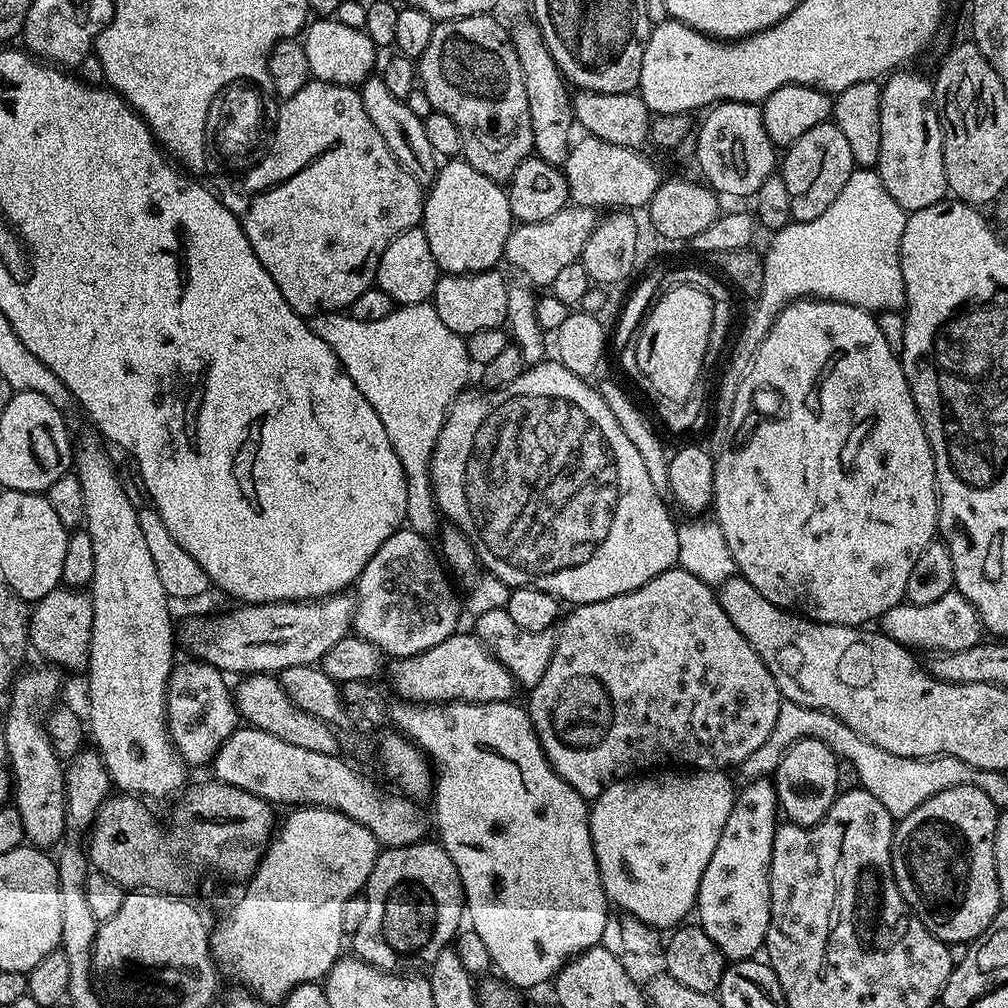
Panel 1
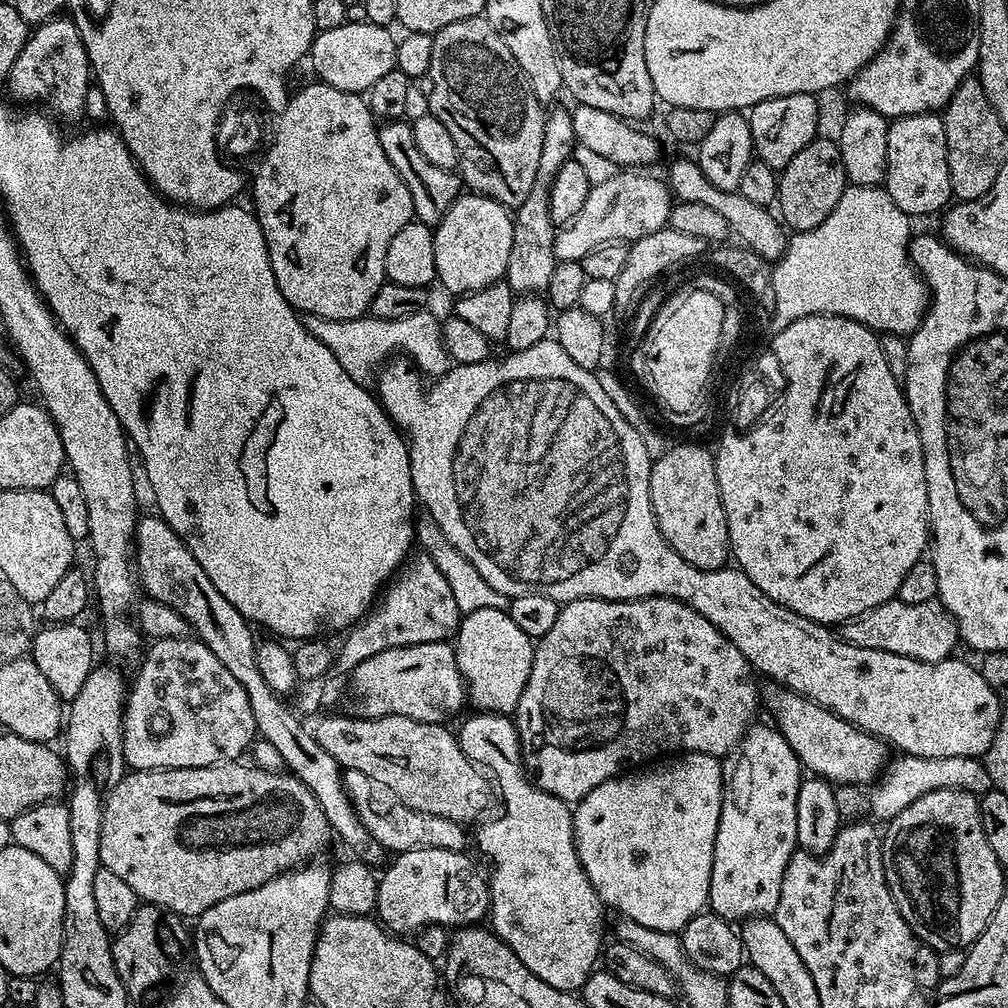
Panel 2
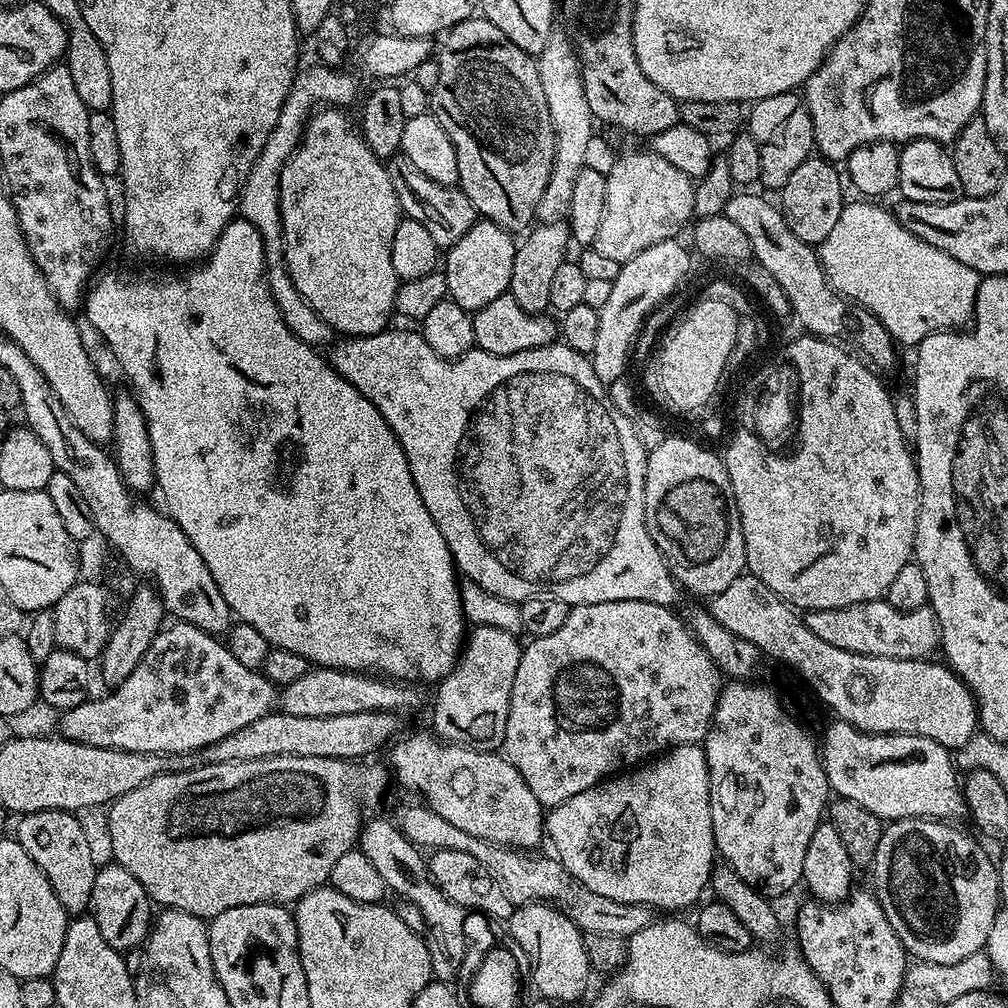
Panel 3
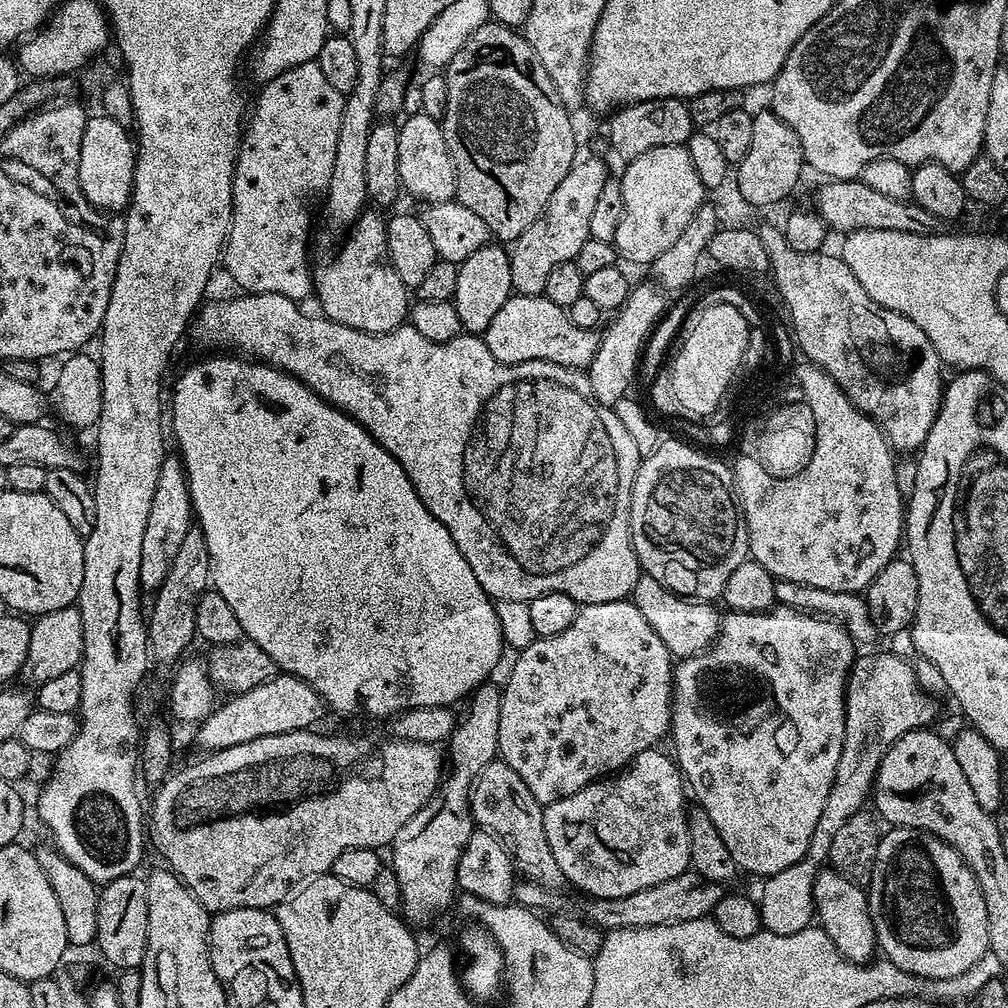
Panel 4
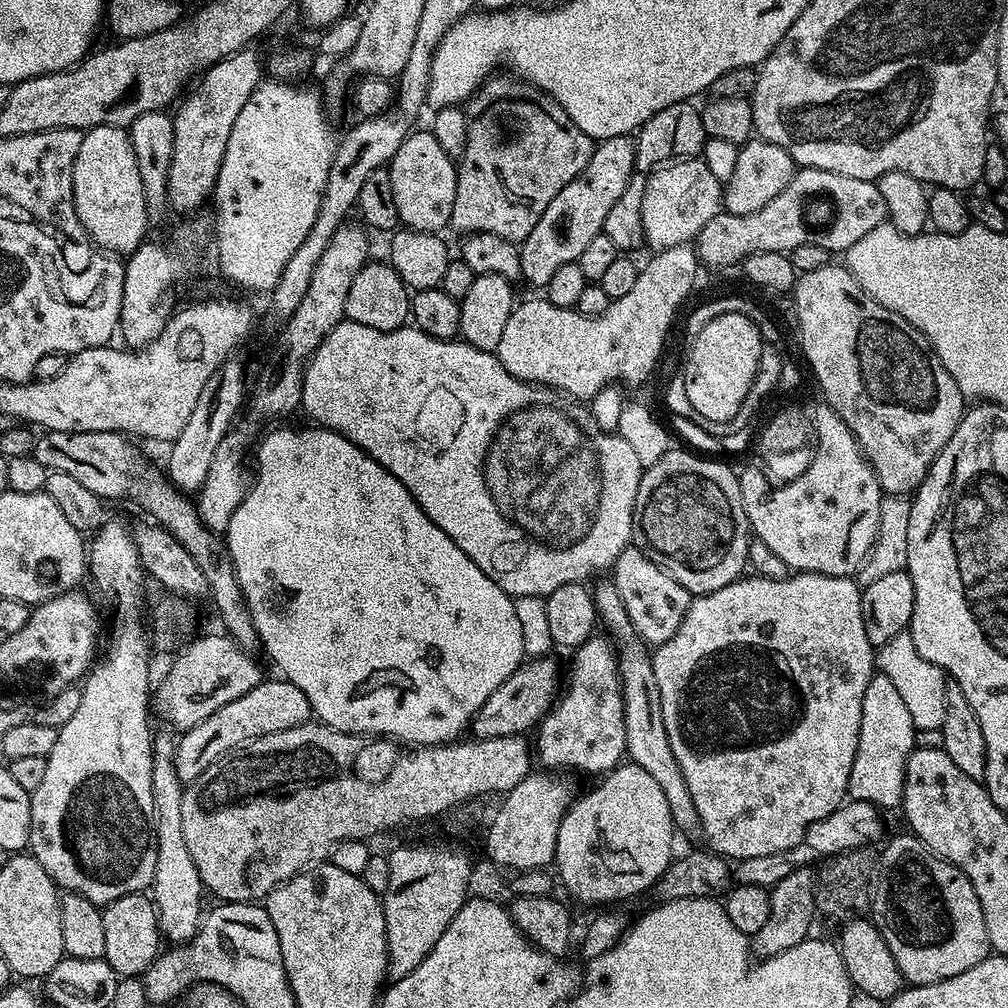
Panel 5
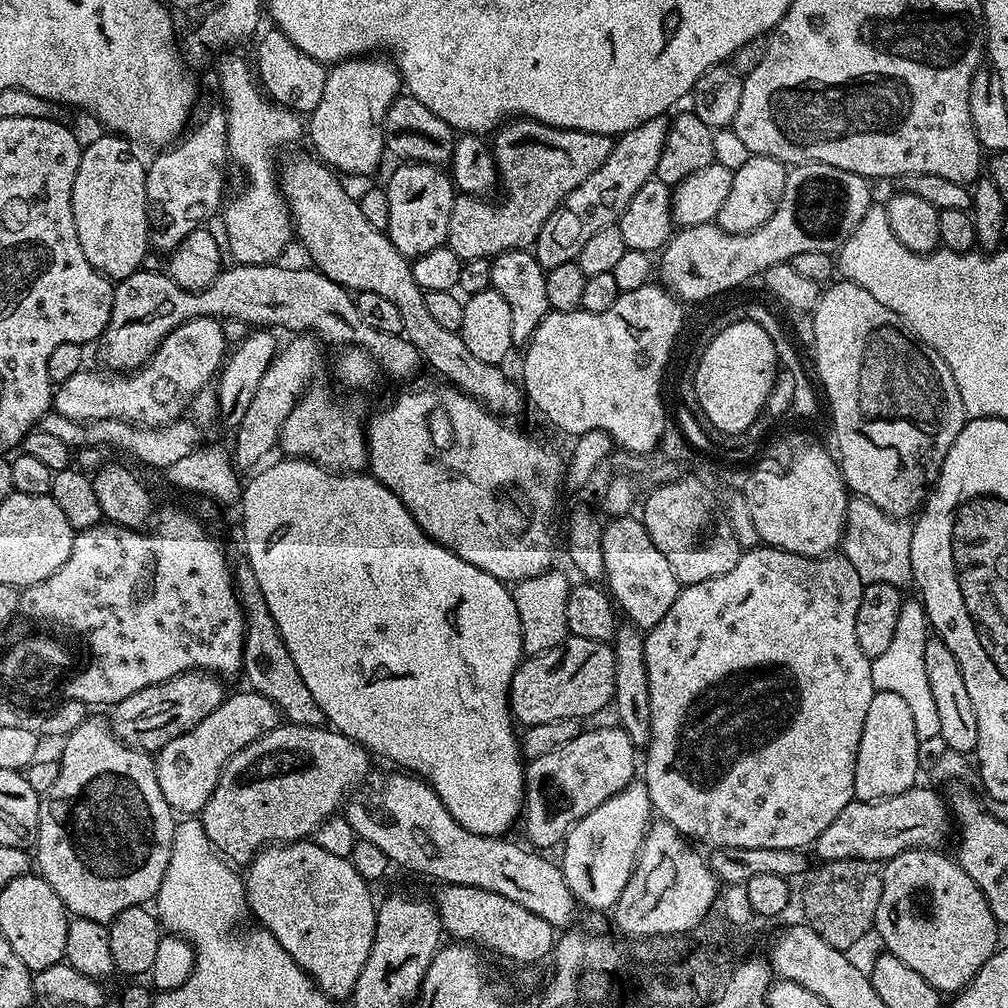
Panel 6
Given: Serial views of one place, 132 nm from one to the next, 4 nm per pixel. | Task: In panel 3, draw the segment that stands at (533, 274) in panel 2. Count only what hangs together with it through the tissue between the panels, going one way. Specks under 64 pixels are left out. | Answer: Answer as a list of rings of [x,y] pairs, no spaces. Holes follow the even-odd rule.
[[[553,35],[551,40],[540,52],[536,60],[538,78],[542,78],[542,90],[545,91],[546,104],[550,109],[551,125],[555,132],[555,165],[551,168],[550,181],[542,194],[542,199],[536,211],[537,219],[543,223],[563,219],[569,210],[571,195],[574,192],[574,180],[585,165],[586,147],[588,140],[594,135],[593,126],[596,126],[589,102],[586,101],[585,86],[582,85],[580,62],[576,59],[576,49],[567,35]]]

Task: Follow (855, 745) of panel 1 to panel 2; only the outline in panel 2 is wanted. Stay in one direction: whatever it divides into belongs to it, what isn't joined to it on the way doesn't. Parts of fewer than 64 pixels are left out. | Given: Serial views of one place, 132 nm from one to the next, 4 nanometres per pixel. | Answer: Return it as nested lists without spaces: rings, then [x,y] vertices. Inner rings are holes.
[[[900,754],[887,765],[878,783],[871,789],[871,815],[880,822],[893,820],[906,806],[910,806],[918,798],[943,788],[961,788],[973,792],[977,798],[985,792],[993,791],[994,785],[986,770],[983,759],[975,756],[959,756],[958,758],[922,758]]]

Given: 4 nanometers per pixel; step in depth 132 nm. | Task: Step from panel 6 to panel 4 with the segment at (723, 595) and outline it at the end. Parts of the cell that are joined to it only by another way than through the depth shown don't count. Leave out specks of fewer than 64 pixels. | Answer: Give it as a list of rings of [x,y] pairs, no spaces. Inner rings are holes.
[[[773,606],[763,612],[725,611],[720,621],[720,635],[701,655],[704,664],[724,660],[724,664],[764,668],[764,676],[776,684],[776,696],[780,696],[780,704],[784,704],[784,712],[788,712],[788,720],[784,720],[784,728],[776,728],[776,736],[772,736],[772,732],[736,736],[736,732],[728,732],[728,728],[720,728],[720,740],[704,740],[708,728],[700,724],[696,684],[692,684],[700,660],[690,656],[675,665],[670,740],[672,744],[680,740],[680,750],[674,754],[674,759],[677,764],[684,760],[680,770],[682,773],[688,768],[682,774],[687,787],[691,795],[692,792],[696,795],[695,803],[710,814],[710,822],[714,822],[718,834],[722,834],[722,842],[726,842],[730,854],[734,854],[737,869],[744,871],[745,868],[759,878],[767,878],[778,874],[778,870],[794,866],[803,858],[810,846],[810,834],[814,834],[814,826],[818,826],[818,818],[822,818],[822,806],[826,806],[826,794],[830,794],[838,770],[838,758],[842,758],[842,742],[846,734],[844,691],[848,685],[848,673],[858,659],[858,645],[847,630],[833,620],[797,608]]]

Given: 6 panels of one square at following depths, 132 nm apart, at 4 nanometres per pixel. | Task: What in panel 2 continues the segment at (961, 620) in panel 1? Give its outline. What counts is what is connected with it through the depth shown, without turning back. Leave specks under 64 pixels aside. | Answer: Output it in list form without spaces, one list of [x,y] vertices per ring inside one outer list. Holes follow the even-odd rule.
[[[900,599],[887,600],[885,604],[874,606],[852,620],[839,625],[840,639],[866,650],[882,650],[899,656],[909,656],[927,664],[949,659],[961,643],[960,632],[956,629],[956,619],[944,608],[939,599],[930,602],[907,604]]]

